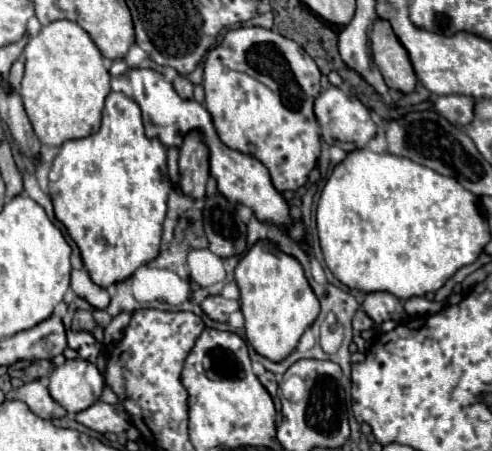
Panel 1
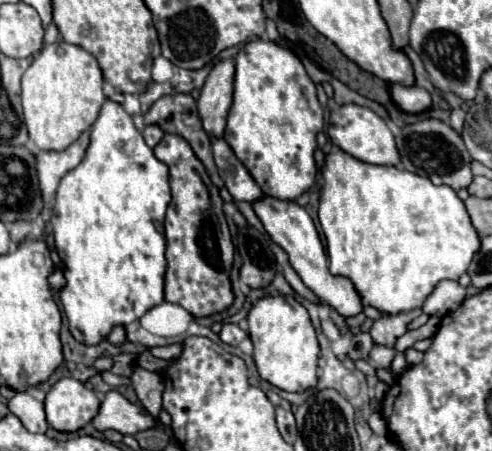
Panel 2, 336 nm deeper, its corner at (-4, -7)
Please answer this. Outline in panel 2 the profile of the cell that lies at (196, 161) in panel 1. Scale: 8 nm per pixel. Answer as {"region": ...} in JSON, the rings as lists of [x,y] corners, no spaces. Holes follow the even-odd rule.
{"region":[[[223,60],[215,64],[215,68],[205,80],[205,86],[201,88],[197,108],[203,122],[203,130],[211,138],[223,138],[227,112],[231,108],[233,96],[233,74],[235,64],[231,60]]]}

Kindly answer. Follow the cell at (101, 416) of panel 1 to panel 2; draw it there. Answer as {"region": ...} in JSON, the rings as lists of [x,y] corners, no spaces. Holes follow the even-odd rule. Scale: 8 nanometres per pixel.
{"region":[[[109,392],[101,402],[101,408],[97,416],[91,420],[91,424],[99,432],[117,430],[121,434],[137,434],[141,430],[153,428],[155,420],[143,406],[129,402],[119,392]]]}

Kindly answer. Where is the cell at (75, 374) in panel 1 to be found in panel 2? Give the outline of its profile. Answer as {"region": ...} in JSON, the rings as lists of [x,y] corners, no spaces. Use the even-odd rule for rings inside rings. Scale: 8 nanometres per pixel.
{"region":[[[75,378],[57,380],[45,398],[49,426],[59,432],[75,432],[89,424],[99,410],[97,394]]]}

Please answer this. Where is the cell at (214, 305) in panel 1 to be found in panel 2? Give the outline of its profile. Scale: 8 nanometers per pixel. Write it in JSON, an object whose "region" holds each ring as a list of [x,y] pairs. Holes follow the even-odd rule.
{"region":[[[231,322],[223,324],[223,328],[221,328],[221,332],[219,332],[219,338],[221,338],[225,344],[231,344],[231,346],[237,346],[245,336],[247,336],[247,332],[241,330],[239,324],[231,324]]]}

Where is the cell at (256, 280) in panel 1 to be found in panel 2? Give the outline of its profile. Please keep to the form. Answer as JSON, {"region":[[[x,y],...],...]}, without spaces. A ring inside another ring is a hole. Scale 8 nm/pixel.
{"region":[[[263,296],[259,298],[247,316],[249,338],[255,346],[253,358],[259,376],[269,384],[285,392],[303,392],[317,384],[317,358],[319,342],[317,332],[303,304],[295,296]]]}

